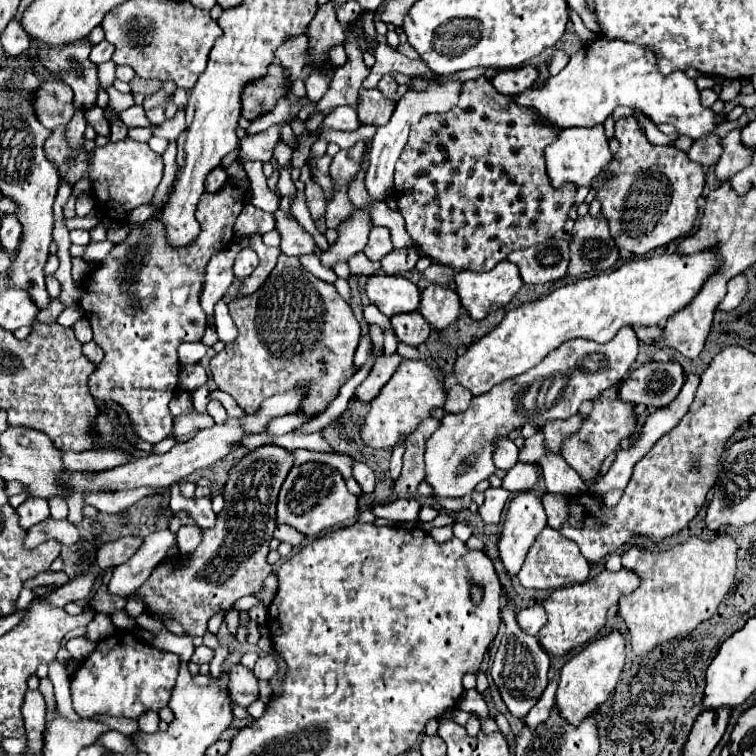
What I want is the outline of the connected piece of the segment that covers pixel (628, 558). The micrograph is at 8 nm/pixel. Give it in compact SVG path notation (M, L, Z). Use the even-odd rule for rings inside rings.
M719 535L713 541L701 541L697 537L691 537L687 543L677 545L669 551L661 551L661 553L641 553L641 549L637 549L637 546L626 545L626 547L626 551L621 555L622 565L625 569L637 573L641 585L631 595L619 599L617 615L627 625L631 651L639 657L655 651L657 647L661 647L663 643L671 641L677 635L693 631L703 621L711 619L711 615L715 615L719 603L727 595L735 579L737 545L729 535Z

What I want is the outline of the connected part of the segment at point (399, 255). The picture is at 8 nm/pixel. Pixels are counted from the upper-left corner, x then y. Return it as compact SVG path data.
M393 249L389 255L381 259L381 269L391 275L401 275L405 271L411 271L417 259L419 255L415 249Z

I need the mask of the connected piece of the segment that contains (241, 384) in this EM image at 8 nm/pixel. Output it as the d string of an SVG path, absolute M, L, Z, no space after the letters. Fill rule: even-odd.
M279 255L279 261L267 281L251 295L239 295L229 303L229 315L237 325L237 343L231 341L211 359L211 371L217 387L229 393L245 413L255 413L269 393L285 393L293 387L307 387L301 413L321 413L339 395L341 385L355 373L353 355L359 345L361 327L331 283L311 275L297 257Z

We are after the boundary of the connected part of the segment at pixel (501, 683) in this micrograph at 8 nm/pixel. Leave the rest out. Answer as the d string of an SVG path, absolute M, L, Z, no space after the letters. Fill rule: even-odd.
M507 597L507 601L505 601L505 607L501 609L501 617L503 617L503 623L505 623L505 635L503 635L499 651L495 655L491 673L493 673L493 681L497 683L499 693L505 701L505 705L509 707L509 711L515 717L523 719L531 711L531 707L539 701L539 697L543 695L543 691L547 687L549 655L541 649L537 637L523 633L521 627L517 625L515 603L513 603L511 597Z

